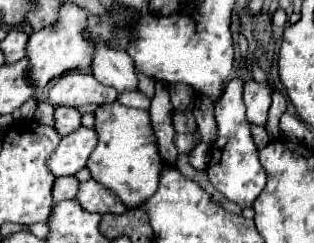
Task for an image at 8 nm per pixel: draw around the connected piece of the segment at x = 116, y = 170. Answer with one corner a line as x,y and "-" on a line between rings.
108,103
94,111
94,119
98,145
86,163
92,179
110,189
122,201
122,205
126,205
126,209
140,207
156,193
164,165
158,155
156,137
150,125
150,113
144,109
130,109
118,103

